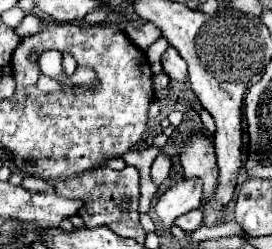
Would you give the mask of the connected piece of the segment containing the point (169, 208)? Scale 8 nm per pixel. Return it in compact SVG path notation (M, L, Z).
M182 180L176 182L172 188L168 188L162 198L156 202L154 212L164 228L170 228L174 220L194 208L200 208L202 204L202 180Z

